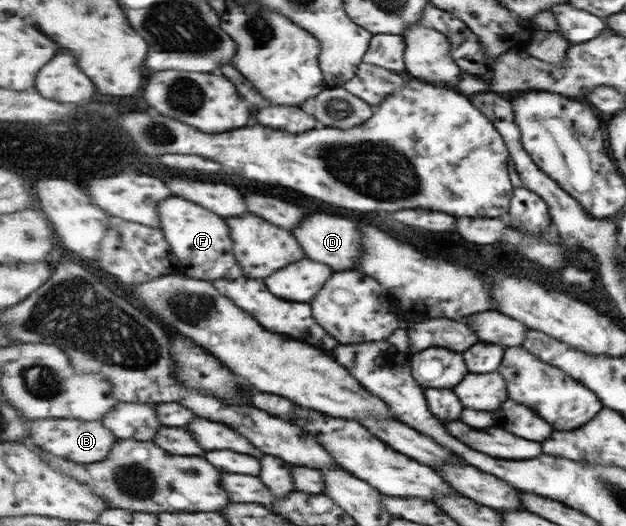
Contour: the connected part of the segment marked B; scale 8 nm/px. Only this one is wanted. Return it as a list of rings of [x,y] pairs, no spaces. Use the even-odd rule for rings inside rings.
[[[45,418],[30,421],[31,439],[35,439],[31,445],[41,449],[47,449],[52,456],[67,458],[68,460],[90,464],[103,461],[109,453],[113,453],[114,443],[121,440],[110,429],[107,429],[101,421],[83,421],[69,418]]]

